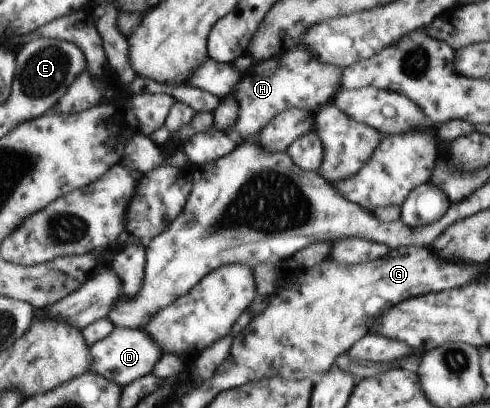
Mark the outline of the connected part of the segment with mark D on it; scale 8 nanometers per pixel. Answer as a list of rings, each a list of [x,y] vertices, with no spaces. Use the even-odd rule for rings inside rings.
[[[117,327],[105,340],[95,342],[93,346],[90,346],[90,352],[91,368],[89,372],[95,372],[95,374],[99,374],[99,376],[107,378],[109,382],[115,382],[121,387],[151,373],[163,354],[163,350],[156,346],[155,340],[149,336],[147,330]]]

